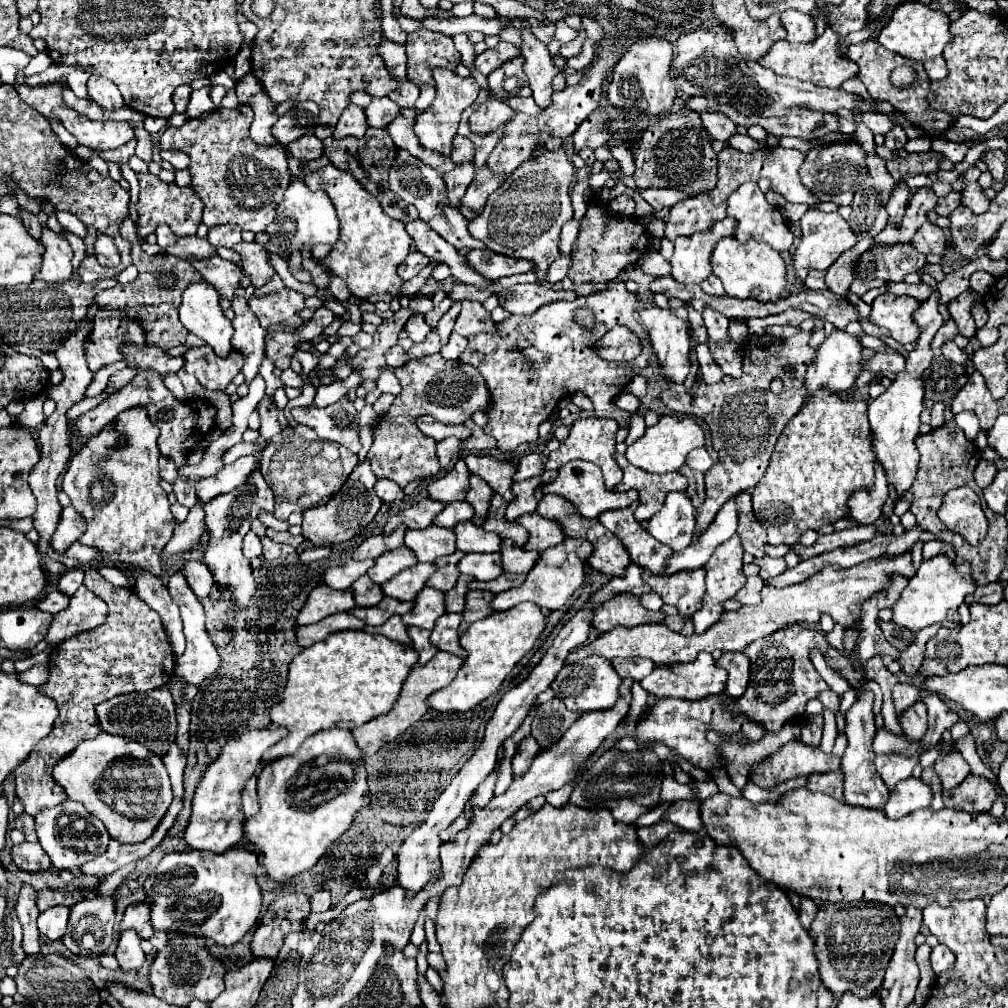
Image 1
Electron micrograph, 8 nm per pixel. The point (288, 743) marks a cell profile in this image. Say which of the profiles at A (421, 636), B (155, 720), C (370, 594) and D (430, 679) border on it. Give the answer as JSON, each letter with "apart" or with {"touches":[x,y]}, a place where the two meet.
{"A":{"touches":[415,653]},"B":"apart","C":"apart","D":{"touches":[392,705]}}

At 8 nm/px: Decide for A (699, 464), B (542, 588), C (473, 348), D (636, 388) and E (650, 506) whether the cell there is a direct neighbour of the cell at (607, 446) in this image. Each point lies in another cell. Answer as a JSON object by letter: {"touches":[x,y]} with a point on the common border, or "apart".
{"A":"apart","B":"apart","C":{"touches":[608,418]},"D":"apart","E":{"touches":[618,466]}}

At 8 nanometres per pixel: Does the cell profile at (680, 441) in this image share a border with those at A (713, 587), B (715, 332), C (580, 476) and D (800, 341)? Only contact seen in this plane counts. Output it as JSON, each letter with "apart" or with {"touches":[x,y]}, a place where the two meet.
{"A":"apart","B":"apart","C":"apart","D":{"touches":[682,413]}}

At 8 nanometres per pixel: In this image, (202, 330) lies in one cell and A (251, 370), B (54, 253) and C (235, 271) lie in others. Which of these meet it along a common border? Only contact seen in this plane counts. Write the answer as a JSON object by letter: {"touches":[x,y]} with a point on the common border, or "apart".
{"A":{"touches":[232,334]},"B":"apart","C":{"touches":[213,285]}}

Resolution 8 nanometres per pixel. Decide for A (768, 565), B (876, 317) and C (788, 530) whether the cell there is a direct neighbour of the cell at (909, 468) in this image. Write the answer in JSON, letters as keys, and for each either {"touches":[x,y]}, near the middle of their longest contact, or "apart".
{"A":"apart","B":{"touches":[914,322]},"C":{"touches":[871,434]}}

